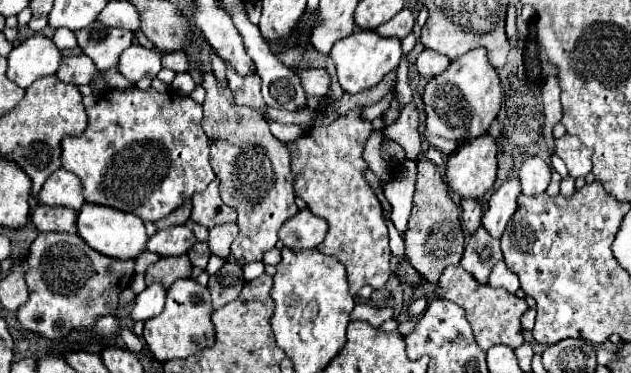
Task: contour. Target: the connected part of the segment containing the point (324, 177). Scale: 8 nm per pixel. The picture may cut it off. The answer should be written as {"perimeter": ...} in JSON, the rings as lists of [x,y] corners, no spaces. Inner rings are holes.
{"perimeter":[[[356,106],[348,114],[338,116],[334,122],[330,122],[330,124],[316,122],[312,132],[304,132],[304,136],[300,136],[292,142],[286,142],[286,146],[292,154],[294,174],[298,174],[296,196],[300,196],[308,204],[310,212],[324,218],[330,226],[328,234],[326,234],[324,242],[318,246],[318,250],[326,256],[338,258],[346,266],[352,296],[356,296],[358,290],[366,284],[370,284],[372,288],[382,288],[392,272],[390,270],[390,250],[388,250],[388,230],[386,230],[386,224],[382,218],[382,206],[380,206],[374,190],[370,188],[370,184],[364,178],[368,164],[364,162],[362,152],[364,152],[364,146],[366,146],[366,140],[370,138],[370,134],[372,134],[372,124],[362,118],[362,106]]]}

